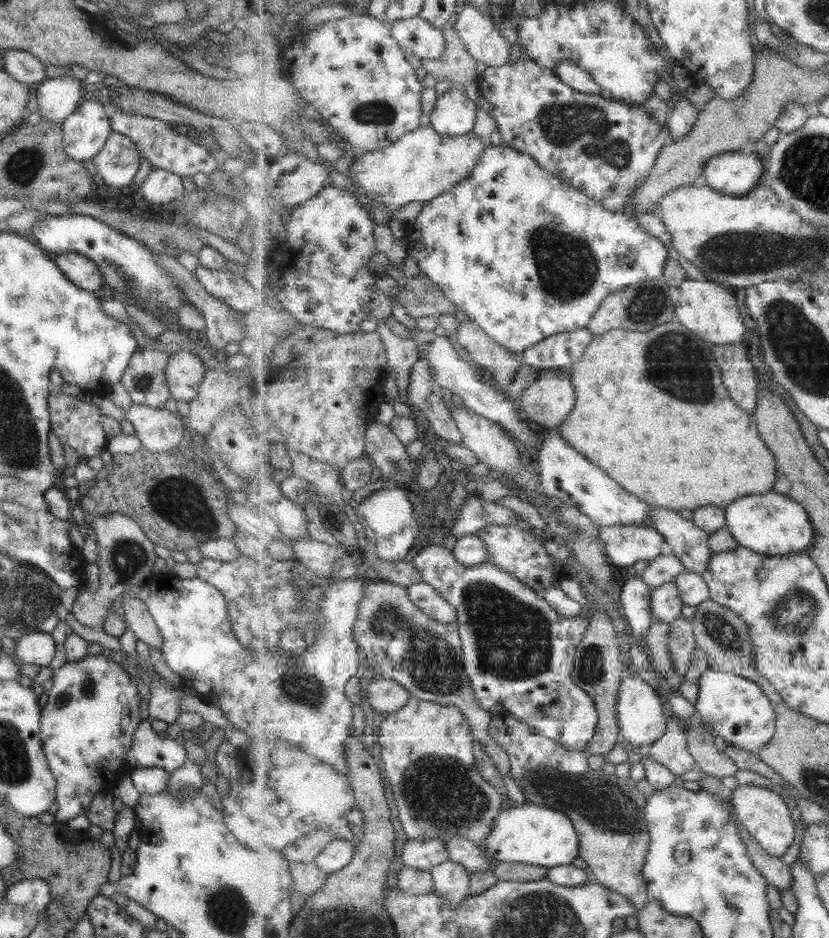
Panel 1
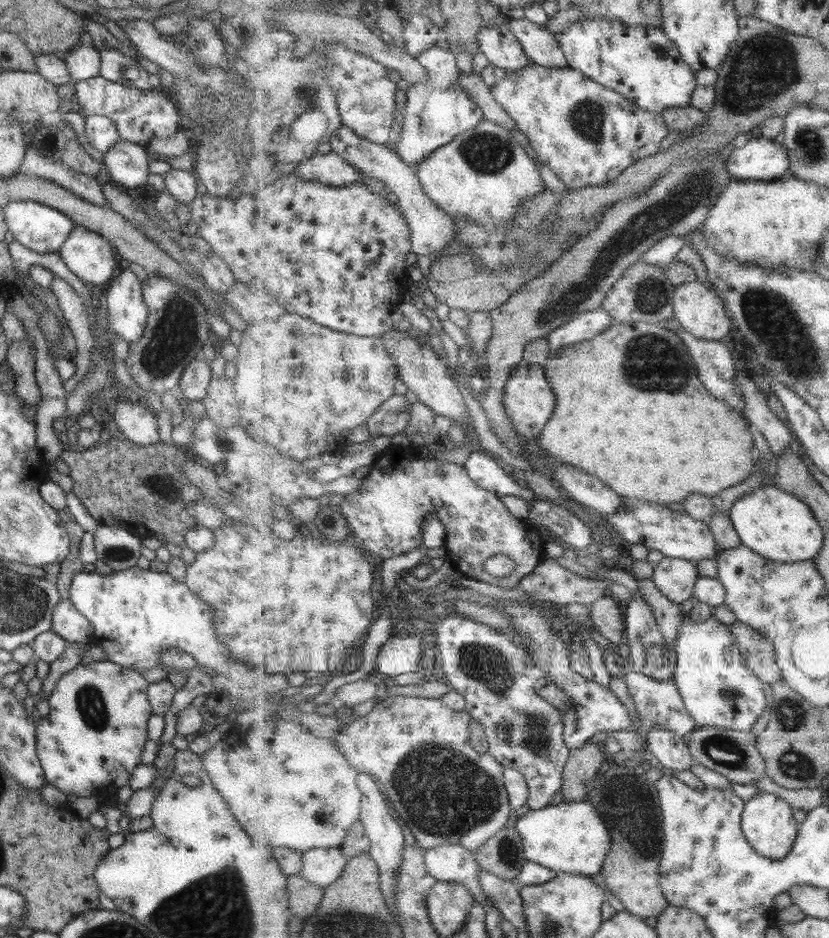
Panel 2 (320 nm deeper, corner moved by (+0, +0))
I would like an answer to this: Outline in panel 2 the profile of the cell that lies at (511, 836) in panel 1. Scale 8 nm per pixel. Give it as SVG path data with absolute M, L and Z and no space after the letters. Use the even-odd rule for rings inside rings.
M571 802L533 810L518 817L515 828L521 835L529 861L555 872L595 876L602 872L612 847L610 830L605 826L599 810L591 802Z

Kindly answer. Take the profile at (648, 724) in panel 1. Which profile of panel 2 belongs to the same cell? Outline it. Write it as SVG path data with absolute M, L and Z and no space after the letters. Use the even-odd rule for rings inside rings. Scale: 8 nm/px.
M661 727L647 732L650 751L660 760L661 766L673 771L691 771L696 762L690 753L687 738Z

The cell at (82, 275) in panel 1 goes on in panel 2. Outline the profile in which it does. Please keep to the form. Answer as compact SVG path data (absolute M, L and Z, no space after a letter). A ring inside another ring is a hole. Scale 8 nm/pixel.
M74 224L57 251L66 268L83 283L103 284L115 276L111 244L96 232Z

